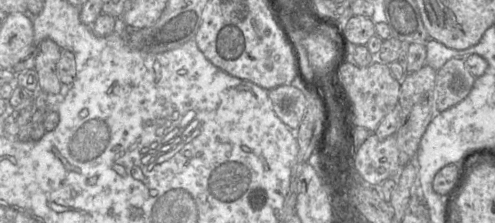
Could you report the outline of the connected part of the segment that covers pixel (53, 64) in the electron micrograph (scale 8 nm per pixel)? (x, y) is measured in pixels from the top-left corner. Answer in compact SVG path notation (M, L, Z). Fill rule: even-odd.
M49 38L38 45L35 70L39 78L39 89L50 97L61 97L65 90L57 75L60 52L61 48Z

